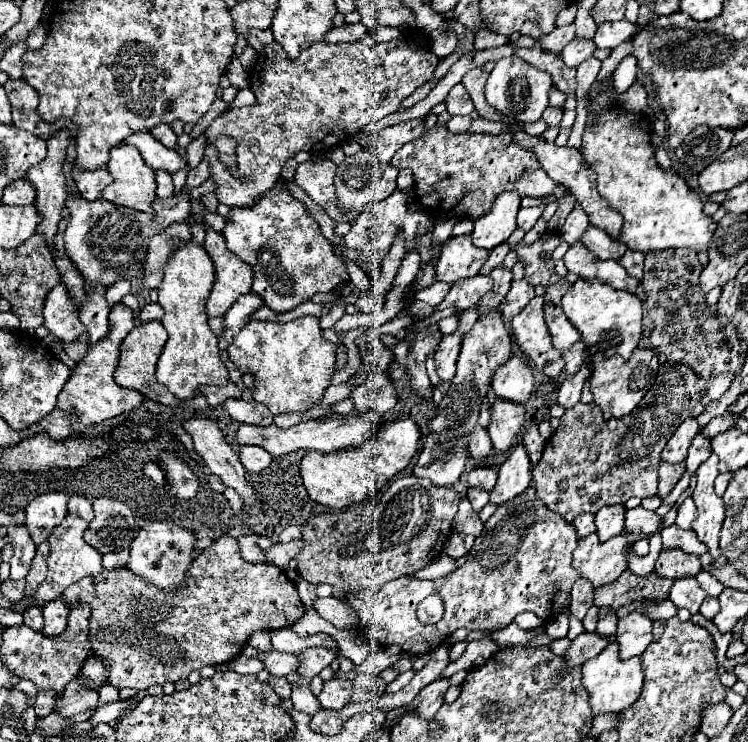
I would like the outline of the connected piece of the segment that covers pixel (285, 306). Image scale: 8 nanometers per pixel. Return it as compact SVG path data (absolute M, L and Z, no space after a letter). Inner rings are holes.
M277 182L269 192L263 194L251 208L233 208L231 216L227 218L225 230L223 230L227 248L231 248L237 258L247 262L253 268L253 292L259 294L275 312L287 312L301 302L307 302L317 292L331 292L335 286L345 284L349 280L349 274L343 266L343 260L337 258L331 252L331 242L321 234L319 224L311 218L311 214L303 208L301 202L297 202L289 192L281 188Z

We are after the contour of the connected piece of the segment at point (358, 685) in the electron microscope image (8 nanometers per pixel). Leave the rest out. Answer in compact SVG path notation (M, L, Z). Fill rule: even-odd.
M360 673L353 680L353 696L351 702L367 702L367 700L377 700L386 689L387 685L379 676L373 674Z

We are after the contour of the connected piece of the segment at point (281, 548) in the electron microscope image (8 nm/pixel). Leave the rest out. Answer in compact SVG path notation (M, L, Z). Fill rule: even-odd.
M303 538L287 542L287 544L273 544L273 548L267 550L267 562L279 566L281 570L287 570L289 560L295 558L303 550L303 546L305 546Z

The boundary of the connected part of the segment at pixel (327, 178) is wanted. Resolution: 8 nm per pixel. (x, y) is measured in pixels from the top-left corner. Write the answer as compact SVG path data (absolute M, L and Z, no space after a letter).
M321 160L321 162L303 162L299 164L295 172L295 184L301 186L333 220L337 222L351 222L351 214L343 216L337 206L335 206L335 186L333 186L333 176L335 176L337 166L331 160Z

